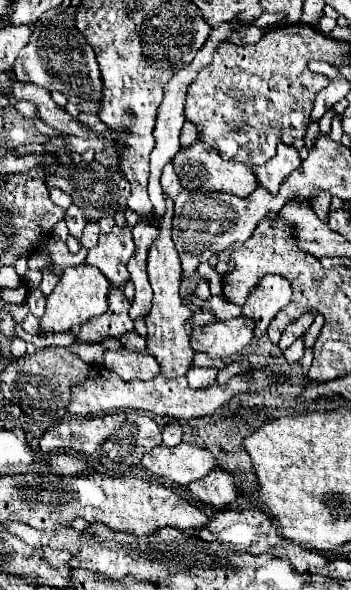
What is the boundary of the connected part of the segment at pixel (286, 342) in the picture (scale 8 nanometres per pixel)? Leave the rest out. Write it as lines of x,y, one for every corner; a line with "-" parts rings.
304,313
300,319
296,319
296,323
290,323
290,325
286,327
286,331
284,331
284,335
282,335
278,347
280,347
282,351
286,351
298,337
302,337
302,335
306,333
306,329
312,325
312,321
314,321
314,315
312,315
312,313

